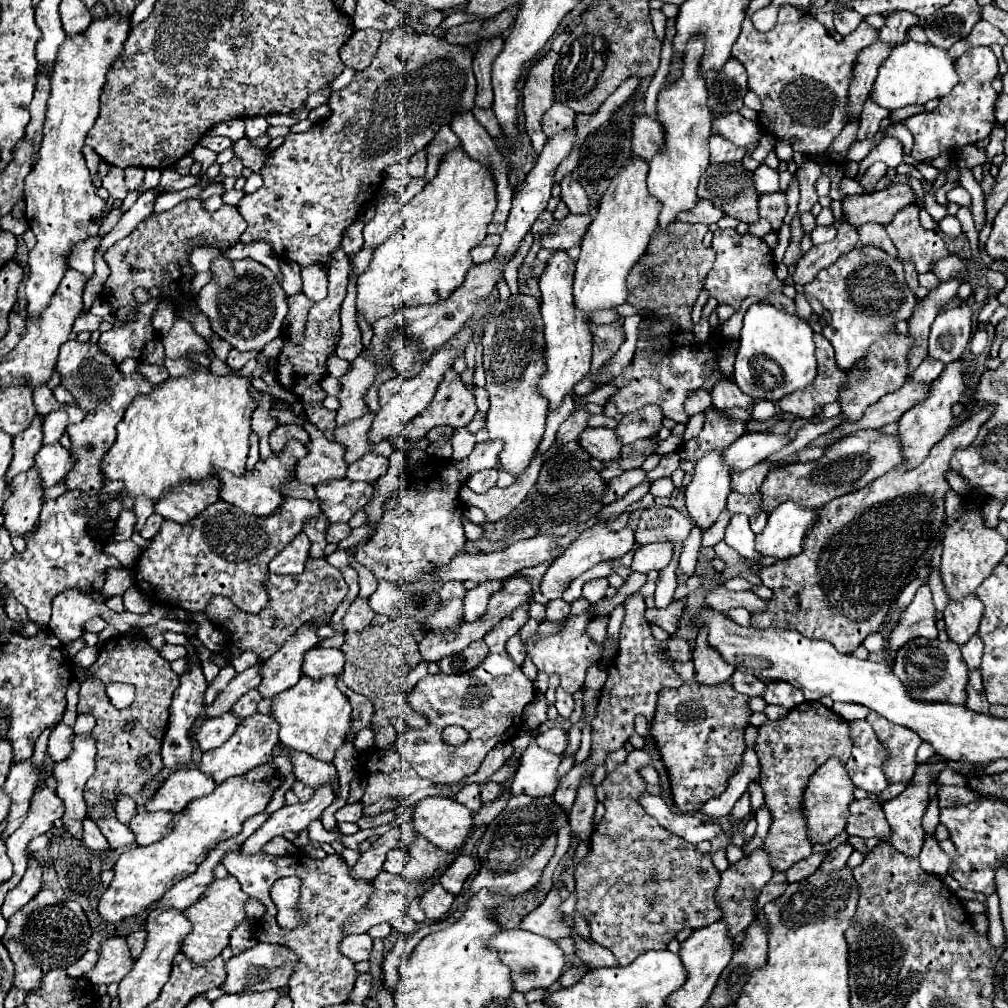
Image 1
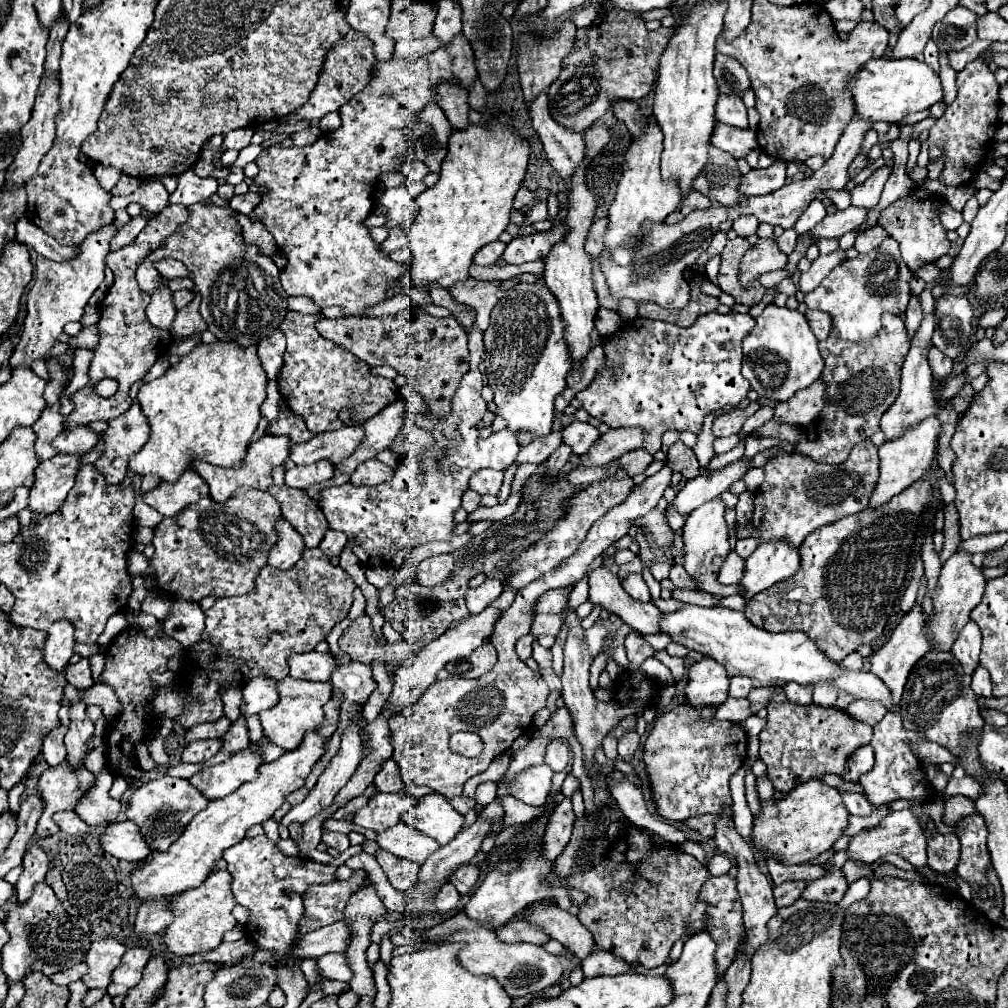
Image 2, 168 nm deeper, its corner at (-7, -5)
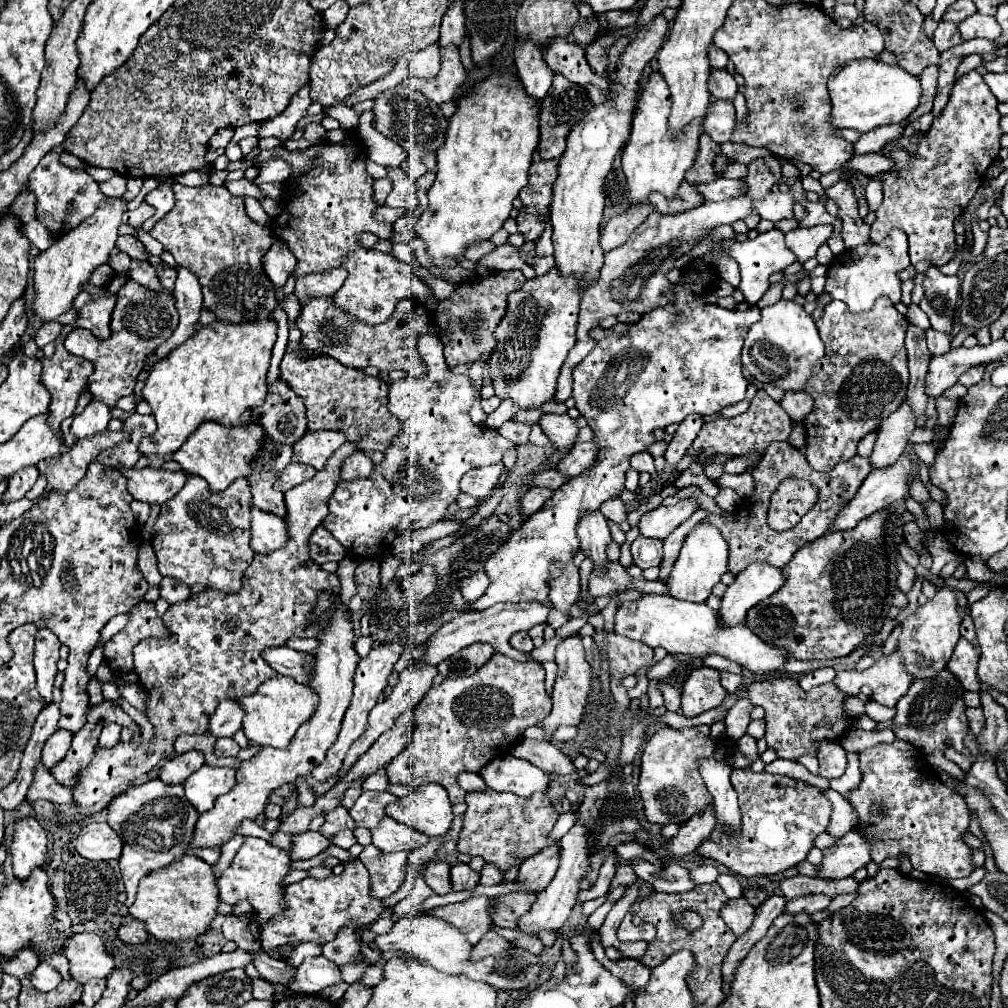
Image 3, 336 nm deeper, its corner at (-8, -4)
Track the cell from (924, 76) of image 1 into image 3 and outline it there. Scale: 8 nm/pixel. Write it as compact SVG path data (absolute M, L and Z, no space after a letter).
M852 60L828 80L832 100L830 124L838 130L852 128L856 132L870 132L884 124L902 122L920 104L920 78L908 74L900 66L888 66L878 60Z

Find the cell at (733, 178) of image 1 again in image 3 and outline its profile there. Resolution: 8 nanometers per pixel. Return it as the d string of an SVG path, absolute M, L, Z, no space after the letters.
M702 134L698 156L696 156L692 168L686 172L684 178L688 184L712 182L712 180L720 178L726 164L728 164L728 158L722 154L720 146L708 134Z

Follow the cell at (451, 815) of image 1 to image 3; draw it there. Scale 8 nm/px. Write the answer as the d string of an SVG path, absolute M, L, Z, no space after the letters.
M436 782L414 788L408 796L388 804L386 814L430 838L444 836L452 824L452 806L444 788Z

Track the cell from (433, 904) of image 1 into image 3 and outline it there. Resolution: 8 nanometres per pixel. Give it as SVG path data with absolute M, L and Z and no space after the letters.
M432 858L426 864L426 868L422 872L422 878L436 894L452 892L452 886L450 886L450 864L446 860L442 860L442 858Z

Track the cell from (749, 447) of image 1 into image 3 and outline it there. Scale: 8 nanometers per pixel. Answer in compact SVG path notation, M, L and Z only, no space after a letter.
M692 498L682 500L674 506L658 506L656 510L652 510L640 518L640 524L638 524L640 536L666 538L678 524L682 524L686 518L690 518L690 514L694 512L696 506L698 506L698 502Z

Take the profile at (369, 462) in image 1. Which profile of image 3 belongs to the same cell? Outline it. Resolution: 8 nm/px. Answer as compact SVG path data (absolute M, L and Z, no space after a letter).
M354 452L350 454L344 462L342 462L342 468L340 468L340 478L342 480L356 480L356 478L364 478L364 476L370 476L374 464L372 460L364 454L364 452Z

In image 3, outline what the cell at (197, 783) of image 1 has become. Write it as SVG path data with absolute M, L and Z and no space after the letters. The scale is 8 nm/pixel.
M150 780L146 784L132 786L124 794L116 796L108 804L106 810L108 810L106 822L124 840L122 856L118 860L126 896L128 896L124 906L134 904L136 888L138 888L138 882L142 876L146 876L148 872L152 872L156 868L168 866L172 860L178 860L186 852L192 852L192 854L204 858L210 866L214 866L216 860L220 858L220 854L218 854L220 848L190 848L188 846L192 840L192 834L194 834L194 824L198 820L198 812L192 808L192 804L188 804L188 800L184 800L184 788L180 784L164 786L160 780Z

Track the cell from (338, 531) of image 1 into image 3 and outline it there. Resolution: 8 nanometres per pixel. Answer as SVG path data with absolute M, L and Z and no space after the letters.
M320 524L308 538L308 548L310 548L310 558L316 564L324 564L324 562L338 562L346 556L346 548L342 548L342 544Z

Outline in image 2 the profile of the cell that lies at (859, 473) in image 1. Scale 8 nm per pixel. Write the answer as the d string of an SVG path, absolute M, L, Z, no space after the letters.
M869 439L857 443L847 461L839 465L815 463L801 453L779 451L777 457L765 465L765 481L755 497L755 511L751 519L753 537L759 537L761 541L787 537L795 547L799 547L803 539L821 525L829 525L831 521L839 521L839 517L867 509L877 481L879 453Z

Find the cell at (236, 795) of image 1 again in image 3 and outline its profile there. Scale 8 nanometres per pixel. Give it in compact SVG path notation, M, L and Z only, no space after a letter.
M328 590L320 592L318 602L314 610L308 616L308 622L322 624L322 632L318 636L318 648L312 650L312 680L308 680L308 686L318 694L318 706L310 720L306 720L296 736L290 740L290 744L284 750L262 746L250 760L244 760L240 768L236 770L236 786L216 798L214 808L200 814L194 830L194 840L190 846L194 848L206 848L206 846L220 846L228 842L234 836L234 828L244 818L256 818L264 812L264 804L268 802L268 794L278 788L280 784L294 782L302 774L310 774L312 768L316 768L324 756L326 750L336 742L336 736L340 732L340 722L344 718L344 712L352 698L352 672L358 664L358 654L354 650L354 630L350 622L350 612L340 604L340 598L332 598Z

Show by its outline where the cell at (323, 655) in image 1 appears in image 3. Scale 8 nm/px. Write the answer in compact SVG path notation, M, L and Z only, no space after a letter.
M274 646L274 648L264 648L262 656L278 674L288 676L302 684L308 682L312 666L312 656L308 656L308 652L296 652L288 646Z

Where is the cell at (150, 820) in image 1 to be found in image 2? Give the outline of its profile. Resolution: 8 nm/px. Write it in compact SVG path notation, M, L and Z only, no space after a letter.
M119 821L109 825L101 835L101 847L117 859L141 861L151 853L147 839L141 835L139 825L133 821Z

